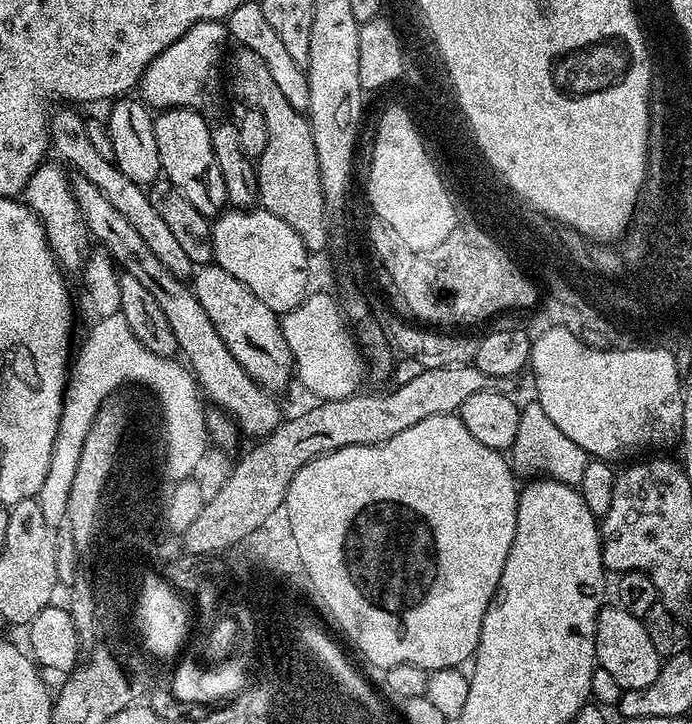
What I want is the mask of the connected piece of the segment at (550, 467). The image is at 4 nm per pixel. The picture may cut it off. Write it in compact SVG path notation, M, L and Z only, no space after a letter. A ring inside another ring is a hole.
M529 402L521 407L518 435L515 436L510 449L510 463L517 477L536 478L543 474L563 484L576 486L580 483L582 470L586 470L589 459L588 452L582 450L578 442L566 438L566 434L562 434L562 430L558 430L558 426L554 426L554 422L546 418L539 404Z

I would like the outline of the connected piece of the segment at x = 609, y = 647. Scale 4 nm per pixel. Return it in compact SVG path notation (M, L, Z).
M604 606L596 619L596 662L618 681L622 690L642 690L642 686L650 686L658 678L662 657L654 650L654 642L650 642L641 617L619 606Z

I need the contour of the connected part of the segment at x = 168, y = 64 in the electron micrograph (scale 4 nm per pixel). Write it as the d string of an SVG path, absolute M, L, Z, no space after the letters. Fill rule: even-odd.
M203 20L194 24L186 34L182 34L173 44L166 46L148 64L148 69L140 77L139 95L143 103L156 110L169 108L195 108L208 110L216 100L216 91L222 80L222 60L226 28L219 20Z

